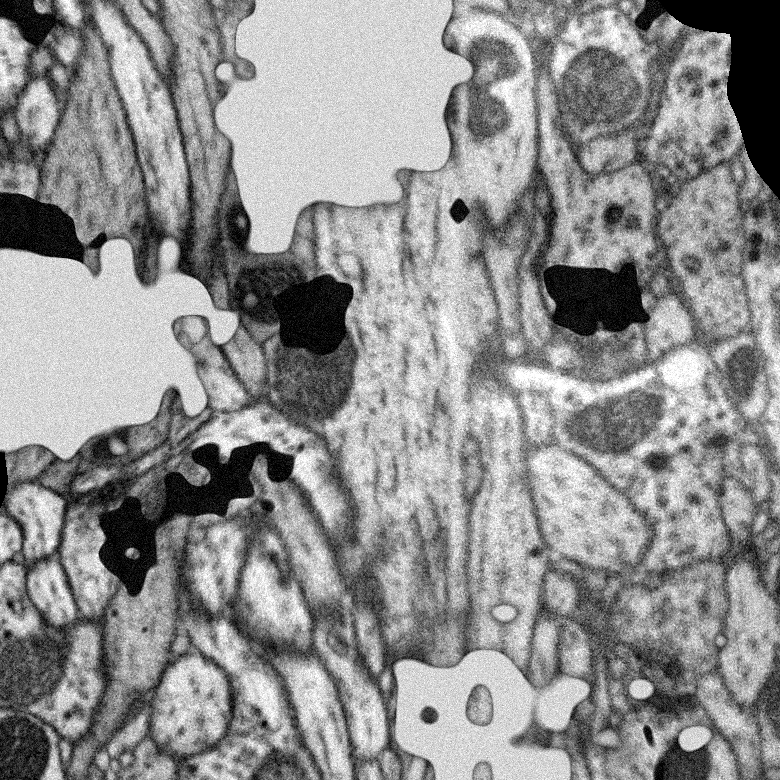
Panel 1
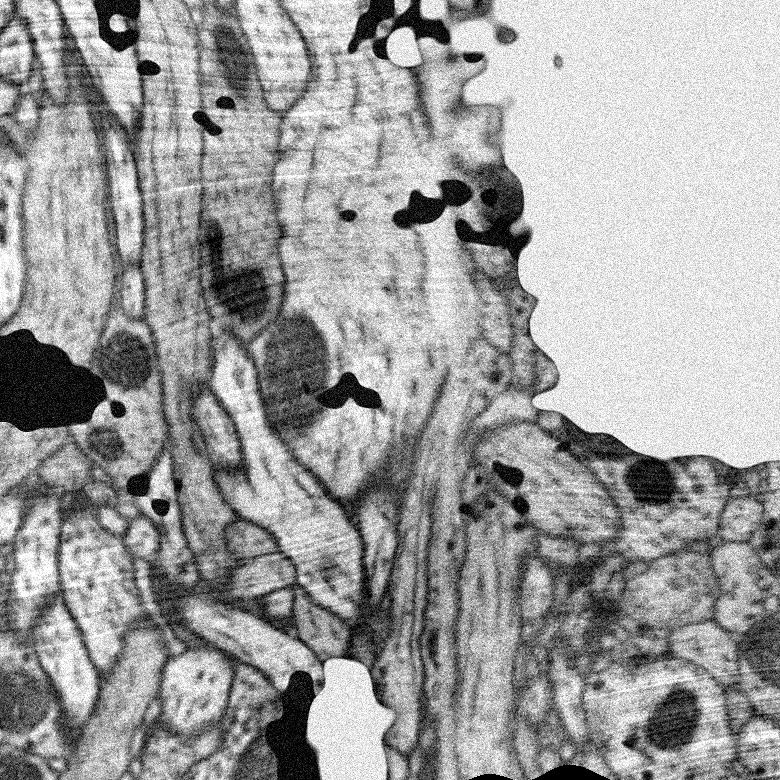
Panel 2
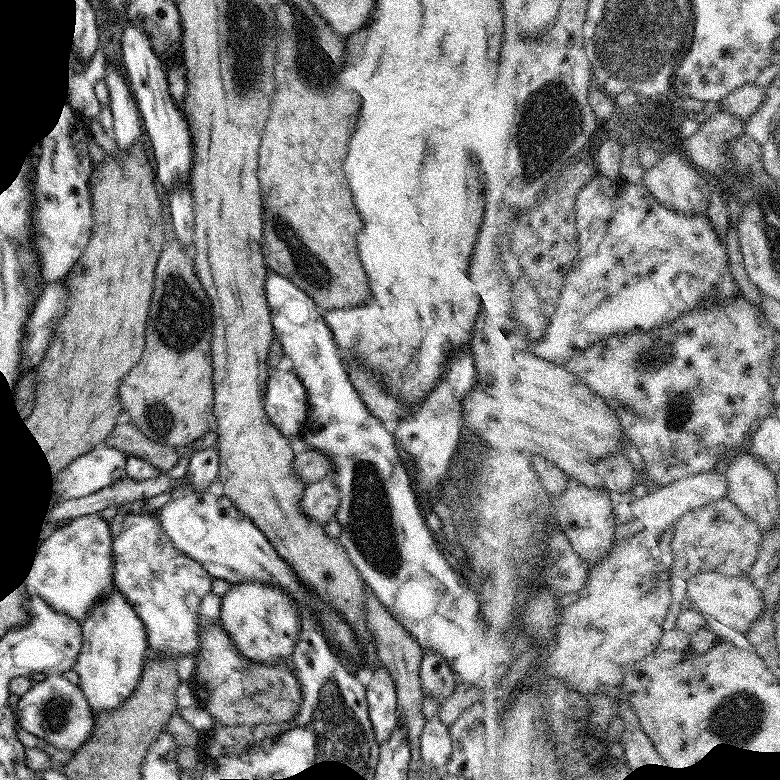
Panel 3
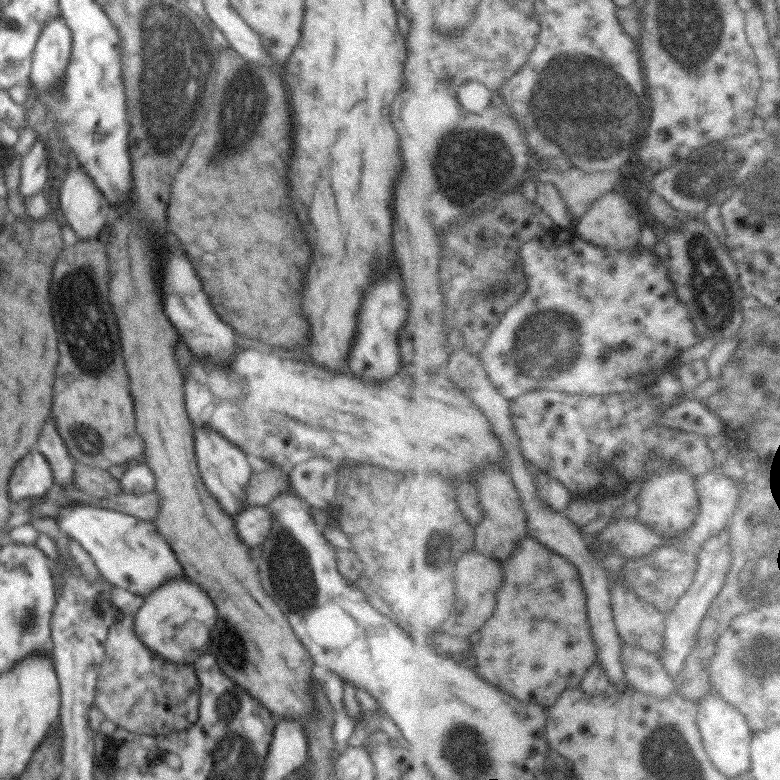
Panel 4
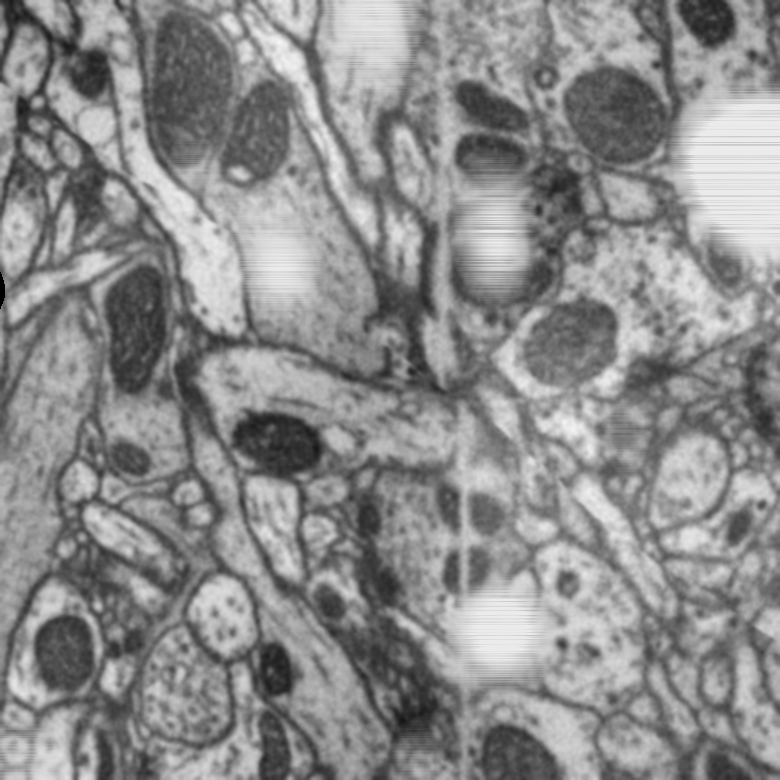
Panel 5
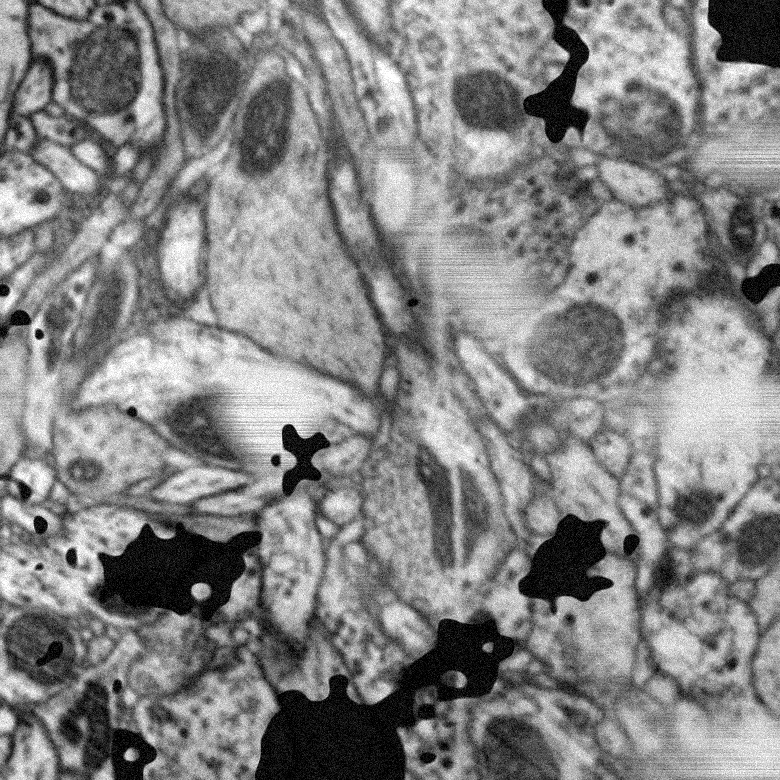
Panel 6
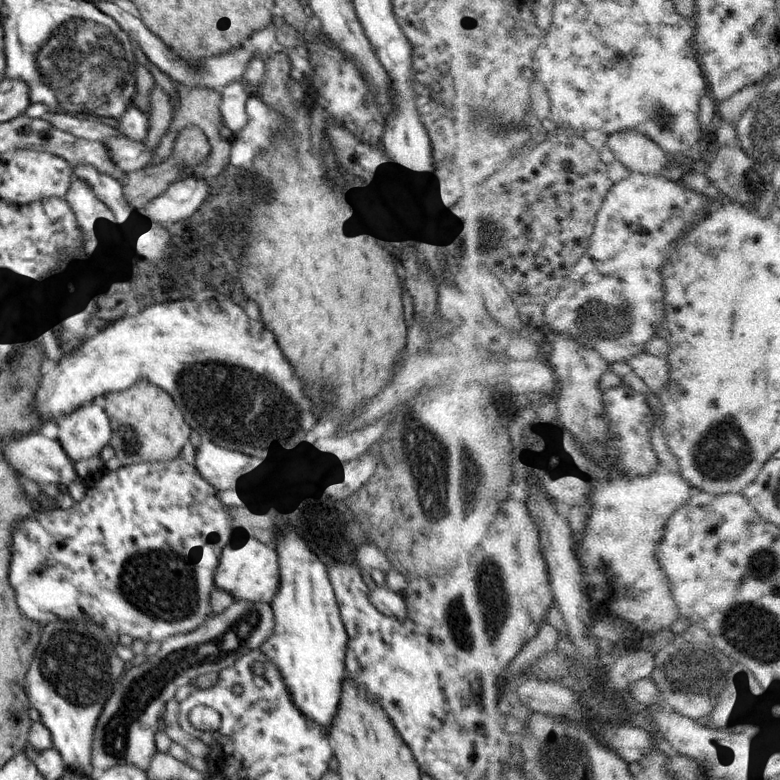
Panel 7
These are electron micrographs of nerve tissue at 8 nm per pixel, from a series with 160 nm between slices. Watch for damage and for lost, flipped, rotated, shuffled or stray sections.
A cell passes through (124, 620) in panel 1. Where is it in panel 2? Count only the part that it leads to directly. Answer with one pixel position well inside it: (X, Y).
(93, 771)

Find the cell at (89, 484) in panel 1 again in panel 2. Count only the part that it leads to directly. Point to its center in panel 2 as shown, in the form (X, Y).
(314, 533)

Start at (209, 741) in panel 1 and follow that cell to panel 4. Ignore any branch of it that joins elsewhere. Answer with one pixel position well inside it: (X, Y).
(177, 621)

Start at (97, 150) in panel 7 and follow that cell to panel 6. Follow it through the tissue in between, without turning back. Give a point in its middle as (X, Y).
(22, 138)

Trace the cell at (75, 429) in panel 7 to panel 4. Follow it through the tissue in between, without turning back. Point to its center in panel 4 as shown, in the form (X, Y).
(33, 478)

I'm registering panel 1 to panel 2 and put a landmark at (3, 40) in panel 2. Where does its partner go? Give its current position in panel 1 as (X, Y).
(32, 72)

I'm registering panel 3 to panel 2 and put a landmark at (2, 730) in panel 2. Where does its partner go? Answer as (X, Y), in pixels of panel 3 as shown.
(45, 659)

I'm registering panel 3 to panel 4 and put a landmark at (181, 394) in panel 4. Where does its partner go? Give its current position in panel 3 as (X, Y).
(265, 361)

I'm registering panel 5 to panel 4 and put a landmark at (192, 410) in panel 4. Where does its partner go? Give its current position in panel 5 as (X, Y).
(237, 428)

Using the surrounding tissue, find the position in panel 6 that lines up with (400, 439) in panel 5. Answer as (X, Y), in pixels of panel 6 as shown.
(394, 426)

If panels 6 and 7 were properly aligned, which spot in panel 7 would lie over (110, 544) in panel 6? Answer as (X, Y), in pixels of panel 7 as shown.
(155, 525)

